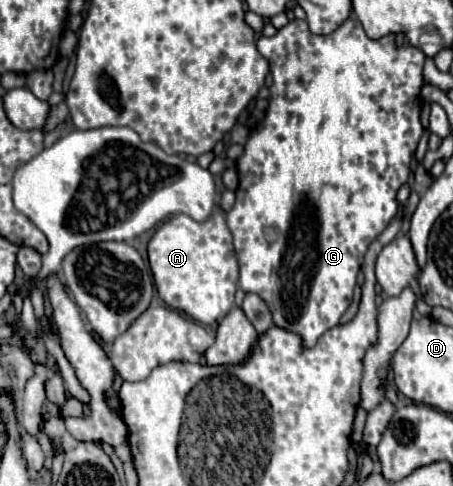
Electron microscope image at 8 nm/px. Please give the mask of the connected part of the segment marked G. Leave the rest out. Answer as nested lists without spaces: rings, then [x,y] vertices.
[[[348,18],[340,28],[336,28],[328,36],[312,34],[306,20],[290,20],[284,28],[280,28],[272,38],[260,36],[258,52],[268,60],[270,74],[272,74],[272,86],[270,86],[270,106],[266,110],[266,118],[250,132],[250,138],[244,146],[244,154],[236,160],[236,170],[240,184],[236,188],[236,204],[226,214],[226,224],[234,236],[234,250],[240,264],[240,288],[244,292],[254,292],[266,300],[266,304],[272,310],[274,324],[280,328],[288,328],[292,332],[298,332],[304,340],[304,346],[314,346],[316,340],[330,328],[334,328],[342,314],[352,304],[352,292],[356,286],[356,276],[362,266],[362,258],[370,246],[372,240],[376,240],[378,234],[390,224],[390,220],[398,214],[398,200],[396,192],[402,184],[408,182],[410,176],[410,162],[412,154],[416,152],[416,146],[422,136],[422,124],[420,124],[420,88],[424,84],[422,68],[424,68],[424,52],[420,48],[402,44],[396,46],[396,36],[386,34],[380,40],[372,40],[366,36],[362,24],[356,18]]]

